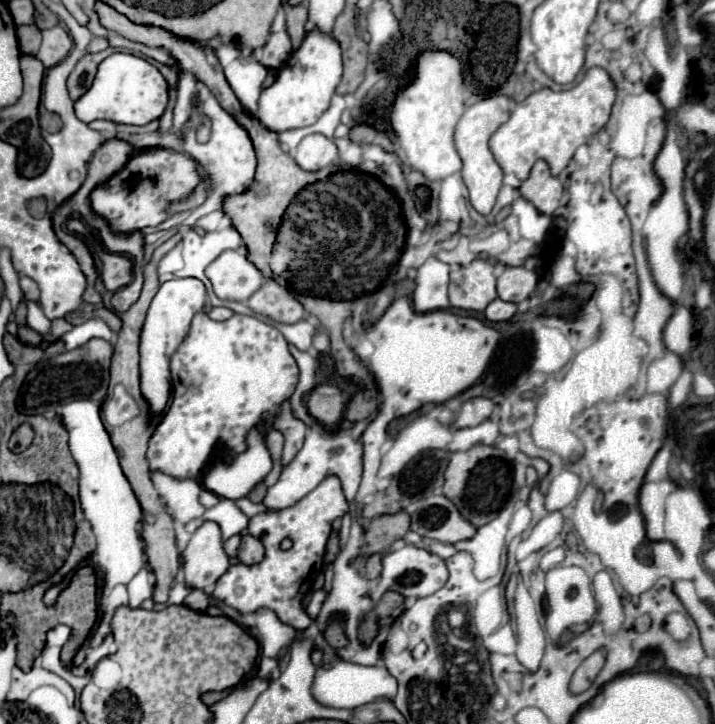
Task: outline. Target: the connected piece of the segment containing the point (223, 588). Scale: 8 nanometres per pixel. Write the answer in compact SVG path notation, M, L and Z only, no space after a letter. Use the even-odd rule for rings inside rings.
M327 476L315 490L309 492L309 496L305 496L291 508L267 510L263 514L253 516L249 520L247 530L263 542L265 558L253 566L229 566L229 570L217 580L213 596L239 612L255 612L259 608L269 608L281 618L281 622L293 626L295 630L305 630L311 624L311 618L301 606L305 586L309 586L323 568L325 544L333 530L333 520L341 518L347 512L349 504L343 496L339 478ZM283 538L293 540L293 548L287 552L279 548Z

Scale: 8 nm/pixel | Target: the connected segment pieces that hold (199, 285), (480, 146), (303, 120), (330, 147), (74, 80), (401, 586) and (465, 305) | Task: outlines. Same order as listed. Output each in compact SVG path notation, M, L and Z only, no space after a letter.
M173 278L159 286L141 332L141 392L151 404L151 414L161 414L171 396L169 358L181 344L191 318L205 306L205 284L197 278Z
M495 94L491 98L479 100L477 104L469 106L465 110L465 114L461 116L461 120L457 122L455 128L455 146L457 152L463 160L463 182L469 188L469 200L471 206L479 212L479 214L489 214L491 208L495 206L497 194L501 190L501 182L503 182L503 170L501 166L495 162L491 150L489 150L489 138L491 134L509 120L509 108L511 108L511 98Z
M319 28L305 32L303 42L297 50L291 52L289 60L277 74L277 80L261 92L259 110L253 114L261 120L263 126L273 132L283 132L291 128L303 128L319 120L319 116L329 108L331 96L343 74L341 46L333 34L325 34Z
M309 134L299 142L293 158L303 170L319 170L329 164L335 164L339 152L331 138L323 134Z
M107 48L107 50L97 52L97 54L85 54L85 56L77 62L75 70L73 70L73 72L69 74L69 78L67 78L67 90L69 90L69 96L71 96L73 102L79 100L79 98L91 88L91 82L93 82L93 76L95 76L95 72L97 72L97 66L99 66L109 54L113 54L113 52L115 52L115 48Z
M405 546L401 550L393 550L393 552L385 554L381 582L369 596L373 602L379 602L387 590L401 592L405 598L409 598L409 596L415 596L415 598L431 596L433 592L437 592L447 582L447 578L449 578L449 574L447 574L447 566L445 566L443 558L439 558L437 554L433 554L429 550L417 548L417 546Z
M473 260L469 266L451 270L449 300L451 306L463 310L483 312L491 300L497 298L493 264L489 260Z

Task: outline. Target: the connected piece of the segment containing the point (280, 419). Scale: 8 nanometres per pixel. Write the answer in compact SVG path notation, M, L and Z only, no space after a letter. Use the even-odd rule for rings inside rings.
M283 402L281 412L275 418L275 426L273 428L277 428L285 438L281 465L287 466L302 448L307 427L299 418L293 416L293 410L291 410L289 402Z

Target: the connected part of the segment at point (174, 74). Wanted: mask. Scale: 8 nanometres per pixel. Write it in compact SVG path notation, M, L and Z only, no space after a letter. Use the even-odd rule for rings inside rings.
M157 62L157 68L167 78L169 86L175 88L177 86L177 80L179 80L179 68L177 66L167 66L167 64L161 64L161 62Z

